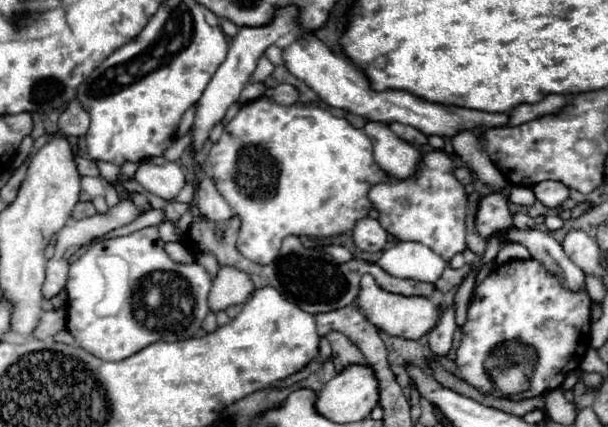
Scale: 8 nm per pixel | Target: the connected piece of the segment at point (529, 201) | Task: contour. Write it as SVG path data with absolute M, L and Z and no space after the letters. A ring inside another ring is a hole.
M513 186L511 192L509 192L509 200L513 204L521 204L521 206L533 206L535 204L535 194L531 188L527 186Z

